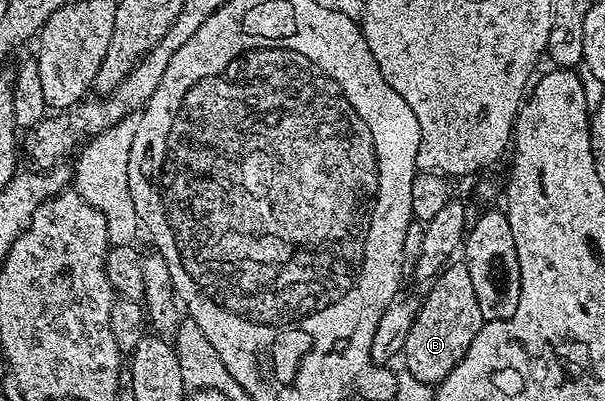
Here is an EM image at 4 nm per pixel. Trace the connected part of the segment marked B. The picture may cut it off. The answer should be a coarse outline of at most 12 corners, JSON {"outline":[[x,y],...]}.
{"outline":[[466,262],[426,288],[401,352],[405,371],[441,381],[480,316]]}

